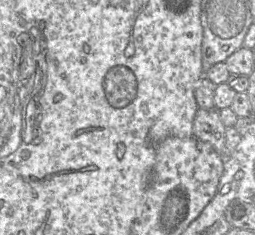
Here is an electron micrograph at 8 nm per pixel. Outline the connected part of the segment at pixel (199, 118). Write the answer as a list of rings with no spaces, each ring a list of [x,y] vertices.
[[[198,109],[193,120],[193,137],[209,144],[220,156],[227,156],[225,142],[226,127],[218,110]]]

